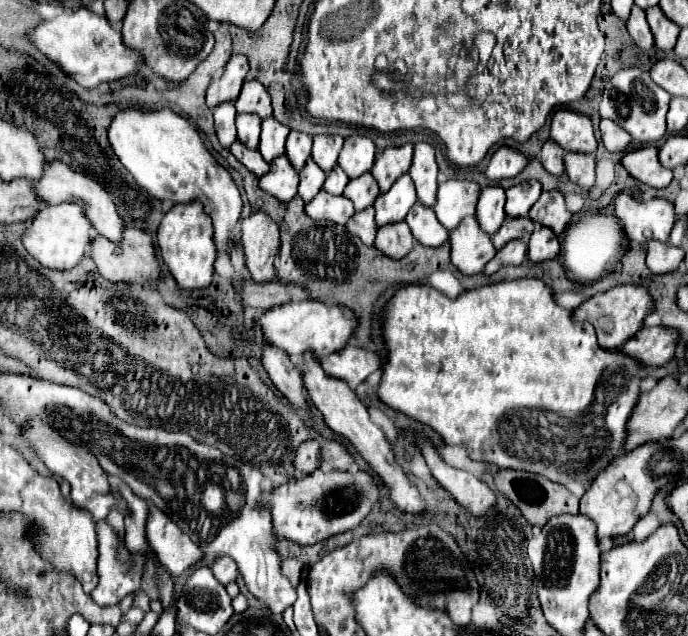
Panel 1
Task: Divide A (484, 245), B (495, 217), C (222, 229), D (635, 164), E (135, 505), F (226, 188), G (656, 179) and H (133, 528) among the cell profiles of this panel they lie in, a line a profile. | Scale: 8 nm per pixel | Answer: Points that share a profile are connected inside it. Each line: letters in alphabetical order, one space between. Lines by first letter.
A
B
C F
D G
E H

